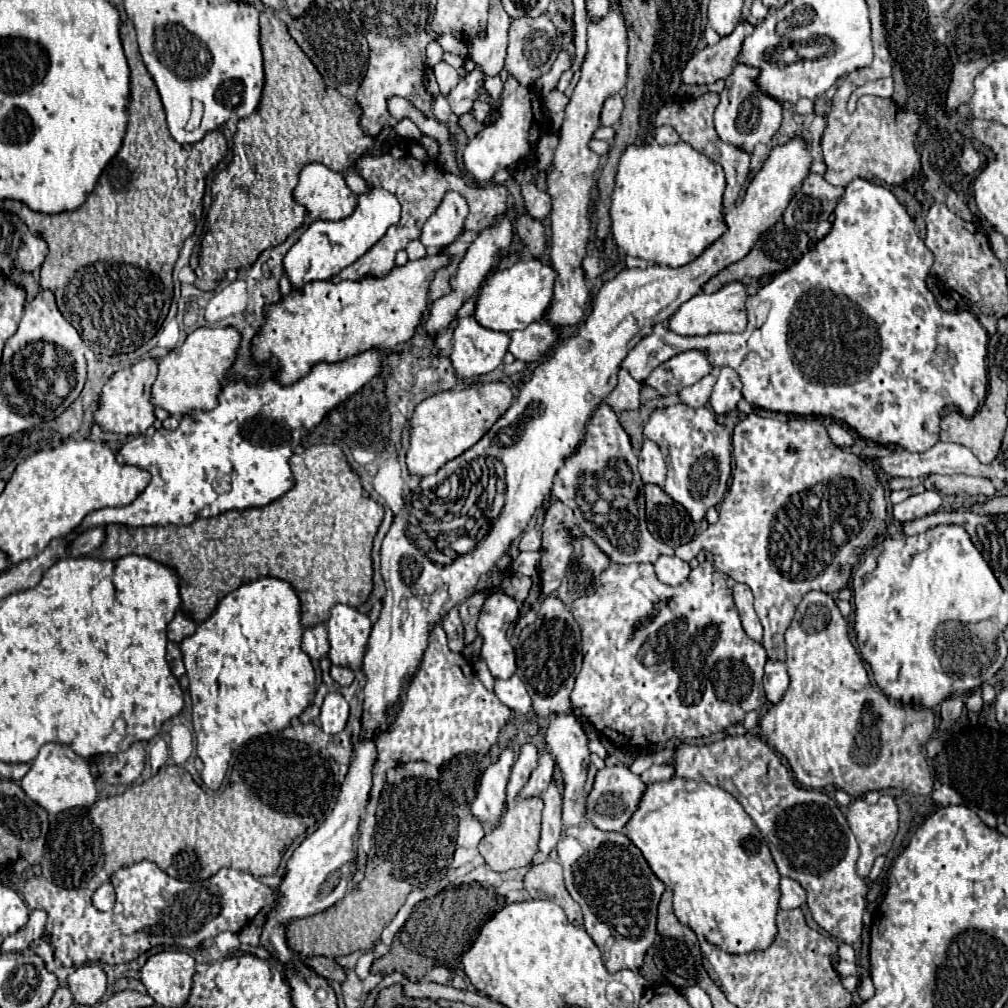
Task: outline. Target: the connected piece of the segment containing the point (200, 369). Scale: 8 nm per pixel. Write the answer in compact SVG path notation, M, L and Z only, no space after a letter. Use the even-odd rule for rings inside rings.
M201 326L201 328L193 330L187 336L187 340L183 342L183 346L173 348L165 358L159 360L159 378L155 380L155 386L153 386L155 406L165 408L173 416L183 416L183 414L189 414L191 410L213 410L219 404L217 396L221 392L223 382L229 376L229 370L231 370L235 358L237 358L239 342L241 342L241 334L233 326L227 326L227 328L205 328L205 326Z

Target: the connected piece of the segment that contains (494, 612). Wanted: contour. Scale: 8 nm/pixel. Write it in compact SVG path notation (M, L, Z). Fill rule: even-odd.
M503 592L491 594L481 608L479 632L483 636L481 658L489 666L495 678L507 680L515 672L515 650L509 644L505 632L519 618L519 606Z

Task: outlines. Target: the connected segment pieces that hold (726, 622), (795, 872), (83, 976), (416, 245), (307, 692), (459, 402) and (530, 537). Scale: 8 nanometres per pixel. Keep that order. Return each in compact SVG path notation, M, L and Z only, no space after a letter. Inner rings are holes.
M707 560L701 562L697 568L693 568L689 578L679 586L667 586L667 584L659 582L659 578L653 570L653 564L611 564L601 574L601 588L593 596L577 598L571 604L571 614L573 614L575 622L581 626L581 638L583 638L583 668L581 668L579 676L575 678L575 688L571 692L571 704L575 710L579 710L593 724L595 730L599 730L599 734L603 738L607 738L615 746L621 746L621 748L637 748L639 746L641 748L641 746L649 746L649 744L657 744L657 742L667 742L671 738L683 740L683 738L709 736L709 734L725 730L731 724L743 722L743 718L749 710L757 710L765 704L761 678L763 678L763 666L767 662L767 654L765 654L763 646L759 642L751 640L747 636L747 632L743 630L739 612L733 602L733 592L727 586L727 576L723 572L715 570L713 564L709 564Z
M745 734L745 736L727 736L719 742L707 744L707 746L689 746L681 744L675 752L675 760L671 762L675 766L675 776L689 778L695 782L707 782L711 786L719 786L727 790L751 816L755 826L759 828L761 836L765 838L773 860L779 868L779 874L785 878L791 878L799 882L807 890L807 906L815 918L815 922L827 930L833 938L839 938L847 944L853 944L861 938L863 928L863 910L865 910L865 896L867 896L867 880L857 874L857 858L859 858L859 844L849 830L849 824L845 816L841 814L837 802L821 792L821 790L807 790L797 786L789 770L783 766L775 750L763 742L759 736ZM751 796L761 798L761 812L749 802Z
M83 964L69 974L67 986L79 1004L93 1006L105 994L107 976L99 964Z
M411 240L409 246L407 246L407 254L409 254L411 260L419 260L419 258L427 256L427 250L425 250L425 246L419 240Z
M259 578L227 594L211 618L201 622L193 636L181 642L183 662L193 700L193 730L197 736L197 754L205 768L201 780L207 788L219 790L235 748L253 736L285 730L293 718L311 704L315 696L315 670L309 656L301 650L301 602L295 588L279 578Z
M503 382L477 384L461 390L447 390L425 398L417 404L411 418L411 446L407 452L407 468L411 474L427 476L439 470L447 460L457 458L471 448L513 404L513 392Z
M527 528L521 536L521 542L519 542L519 550L539 550L541 548L541 538L539 538L539 532L535 528Z

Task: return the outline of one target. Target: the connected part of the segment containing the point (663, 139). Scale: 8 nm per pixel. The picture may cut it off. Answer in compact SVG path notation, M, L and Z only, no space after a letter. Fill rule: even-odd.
M661 126L661 128L657 128L655 140L657 140L657 144L677 144L679 134L671 126Z

